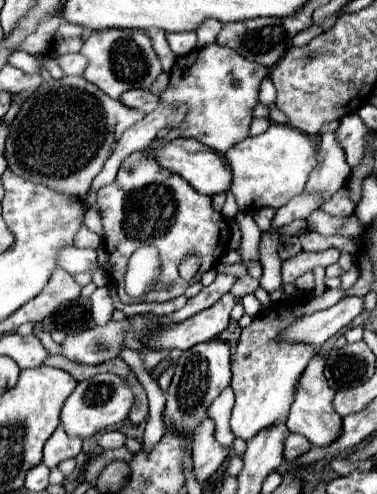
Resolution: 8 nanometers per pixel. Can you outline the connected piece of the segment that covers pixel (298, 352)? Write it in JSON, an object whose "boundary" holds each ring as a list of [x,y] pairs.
{"boundary":[[[298,293],[296,299],[282,299],[274,301],[262,315],[258,315],[248,327],[242,329],[242,335],[238,339],[236,355],[232,361],[232,383],[236,395],[236,405],[232,409],[230,427],[236,437],[242,437],[244,441],[252,439],[260,429],[266,429],[274,425],[276,421],[282,421],[288,417],[288,409],[296,395],[296,385],[314,357],[316,349],[308,343],[296,343],[296,341],[284,341],[280,337],[282,331],[286,331],[290,325],[294,325],[302,315],[296,315],[294,311],[308,303],[308,297],[304,293]]]}

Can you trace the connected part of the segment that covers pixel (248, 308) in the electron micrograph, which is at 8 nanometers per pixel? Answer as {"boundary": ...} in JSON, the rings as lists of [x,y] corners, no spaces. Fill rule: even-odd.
{"boundary":[[[253,294],[242,297],[242,305],[246,315],[250,315],[250,317],[256,317],[260,313],[260,303]]]}

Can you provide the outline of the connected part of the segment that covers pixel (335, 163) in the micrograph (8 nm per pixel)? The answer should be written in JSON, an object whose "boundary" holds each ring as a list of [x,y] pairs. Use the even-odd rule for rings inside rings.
{"boundary":[[[328,131],[320,137],[320,163],[316,171],[312,171],[306,191],[320,191],[322,195],[332,195],[348,183],[348,177],[350,167],[336,139],[336,131]]]}

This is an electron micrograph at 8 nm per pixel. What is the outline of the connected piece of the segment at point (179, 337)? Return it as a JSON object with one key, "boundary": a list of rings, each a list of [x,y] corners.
{"boundary":[[[226,293],[216,305],[196,313],[192,319],[186,319],[180,325],[166,327],[164,331],[146,331],[144,321],[136,315],[132,317],[134,331],[142,343],[154,349],[190,349],[198,343],[216,339],[230,321],[230,311],[236,305],[236,297]]]}

